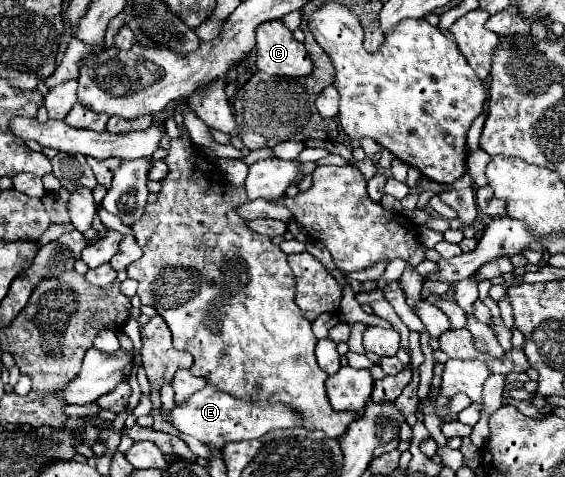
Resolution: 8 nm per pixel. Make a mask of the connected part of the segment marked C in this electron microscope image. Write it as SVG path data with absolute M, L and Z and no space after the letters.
M281 20L257 28L257 68L275 76L309 76L313 60Z

